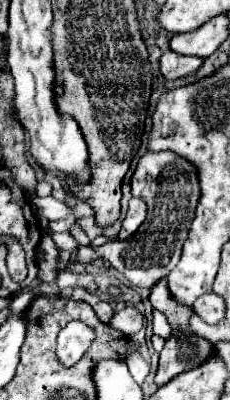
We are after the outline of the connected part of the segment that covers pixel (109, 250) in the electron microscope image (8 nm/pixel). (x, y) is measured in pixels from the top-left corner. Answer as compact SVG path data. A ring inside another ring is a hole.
M147 151L131 177L131 193L133 197L141 197L147 203L147 219L143 221L141 229L133 233L127 241L113 241L101 247L79 247L77 261L87 263L97 257L107 259L111 267L115 267L119 273L123 273L131 285L151 289L157 281L167 277L167 273L173 271L175 263L179 261L181 247L187 239L187 231L191 227L191 221L195 217L195 207L201 197L199 187L199 175L197 167L173 153L173 151Z

